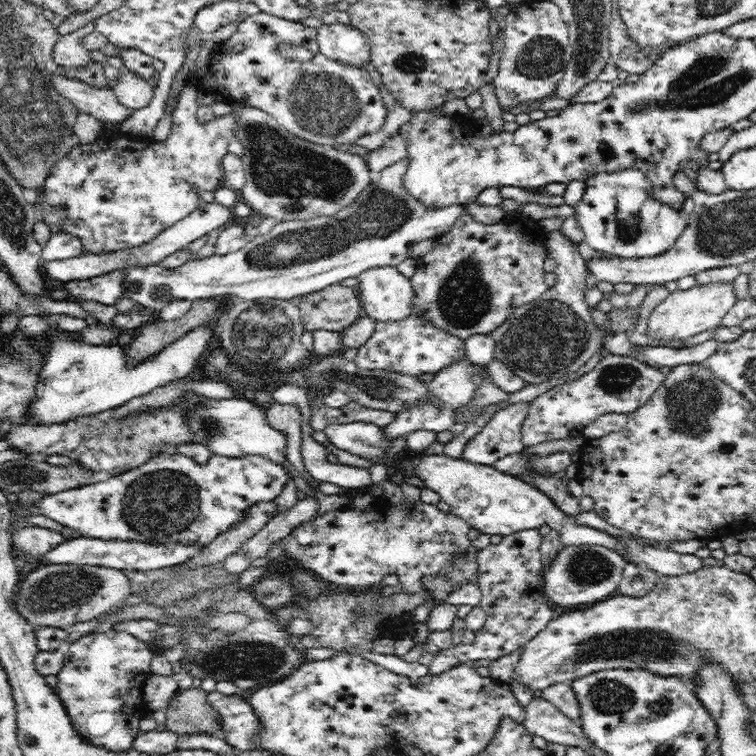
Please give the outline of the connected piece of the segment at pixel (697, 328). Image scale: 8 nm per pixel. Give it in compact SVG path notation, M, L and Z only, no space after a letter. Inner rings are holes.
M732 282L696 284L687 290L676 290L648 316L648 337L654 344L668 340L686 341L702 332L714 332L737 301Z

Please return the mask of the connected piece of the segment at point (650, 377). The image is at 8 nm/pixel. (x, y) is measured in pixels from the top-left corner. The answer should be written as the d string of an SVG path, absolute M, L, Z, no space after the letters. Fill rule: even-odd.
M610 353L601 359L585 376L546 390L529 404L521 426L521 440L525 448L582 436L584 427L604 414L632 414L660 390L667 378L656 367L640 363L631 356Z

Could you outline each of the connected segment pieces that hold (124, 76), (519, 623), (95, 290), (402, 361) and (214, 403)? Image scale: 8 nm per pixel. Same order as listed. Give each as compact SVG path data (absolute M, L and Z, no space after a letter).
M126 67L122 69L120 77L112 80L110 86L113 88L118 101L133 112L148 106L154 94L148 80L140 78L138 74Z
M526 529L503 537L498 544L488 544L477 552L477 585L482 591L480 606L485 610L487 619L484 626L475 632L472 644L453 645L439 650L433 656L428 670L432 674L442 674L460 664L477 660L495 661L508 656L516 649L544 630L554 616L552 604L543 597L543 569L540 546L544 537L538 529Z
M124 270L108 272L92 279L63 283L67 299L92 301L92 304L115 306L124 297Z
M412 315L400 320L375 322L375 331L371 338L358 348L355 358L357 368L366 371L375 369L402 373L420 381L423 374L437 374L452 364L466 361L465 341L458 336L437 328L432 322Z
M240 395L227 399L204 399L201 403L197 404L193 415L187 418L189 429L192 435L196 435L196 442L203 443L206 447L210 448L214 454L228 457L241 457L246 455L262 455L268 457L276 463L282 464L288 470L288 464L285 464L287 456L285 455L286 437L282 432L272 428L266 420L265 407L259 406L258 403L250 401L247 395Z

